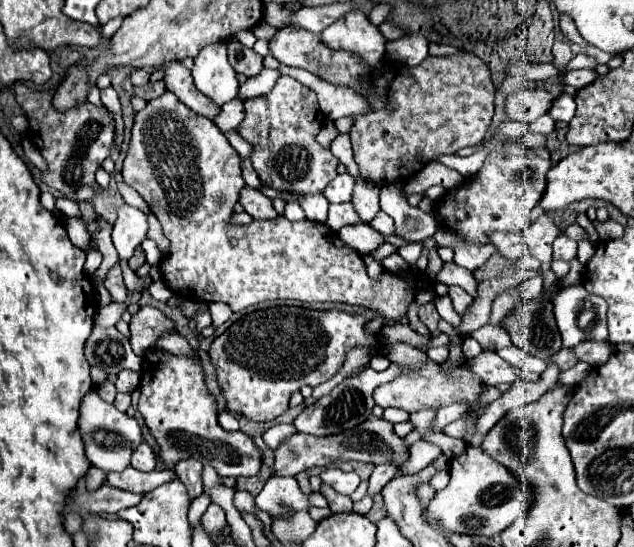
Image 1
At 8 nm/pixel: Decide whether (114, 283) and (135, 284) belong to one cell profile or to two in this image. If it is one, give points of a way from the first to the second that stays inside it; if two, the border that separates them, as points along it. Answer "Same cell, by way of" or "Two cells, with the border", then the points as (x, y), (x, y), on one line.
Two cells, with the border (119, 263), (125, 281), (125, 286), (128, 288), (128, 292)

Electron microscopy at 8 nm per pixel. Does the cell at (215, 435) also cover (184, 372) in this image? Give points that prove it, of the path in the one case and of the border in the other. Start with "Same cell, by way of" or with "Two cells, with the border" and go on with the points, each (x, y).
Same cell, by way of (201, 429)

